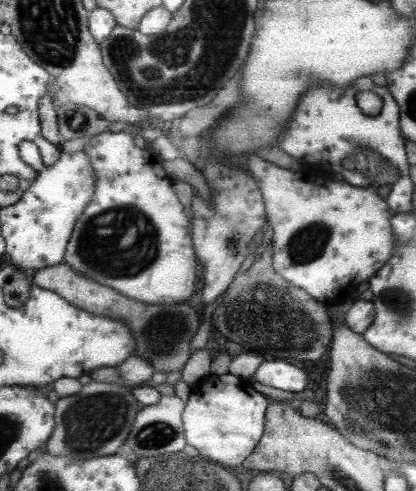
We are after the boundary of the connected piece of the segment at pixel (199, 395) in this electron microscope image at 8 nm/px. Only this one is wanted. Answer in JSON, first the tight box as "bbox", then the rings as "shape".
{"bbox":[182,373,268,468],"shape":[[[209,373],[192,388],[185,404],[182,423],[186,443],[195,447],[199,456],[221,466],[234,468],[241,465],[253,453],[253,449],[263,436],[268,403],[268,397],[259,393],[246,379],[238,378],[230,373],[225,373],[225,375]]]}

